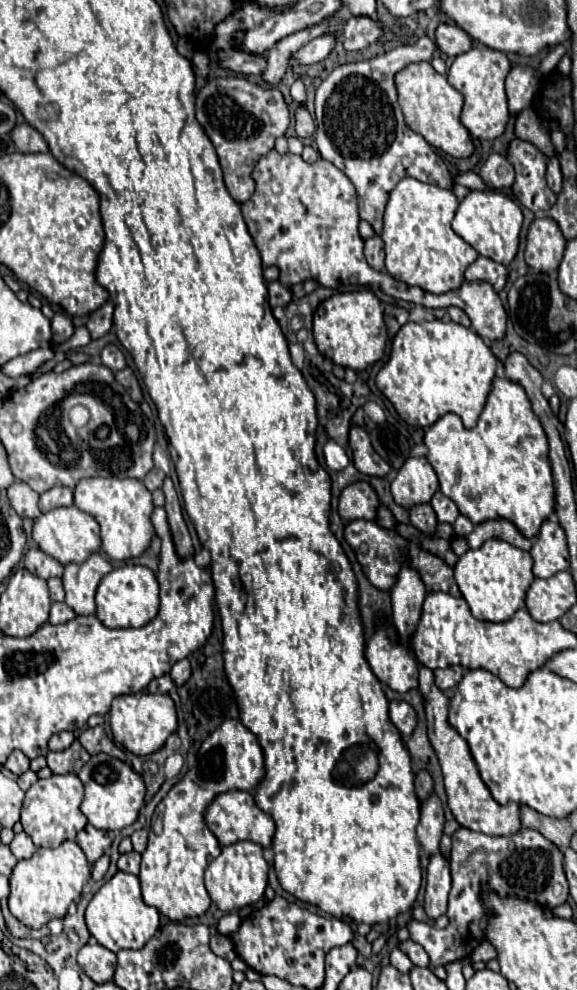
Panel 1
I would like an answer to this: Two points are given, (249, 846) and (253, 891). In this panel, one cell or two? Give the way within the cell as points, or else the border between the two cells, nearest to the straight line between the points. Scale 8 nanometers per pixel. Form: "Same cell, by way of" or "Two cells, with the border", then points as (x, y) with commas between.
Same cell, by way of (258, 853), (254, 890)

